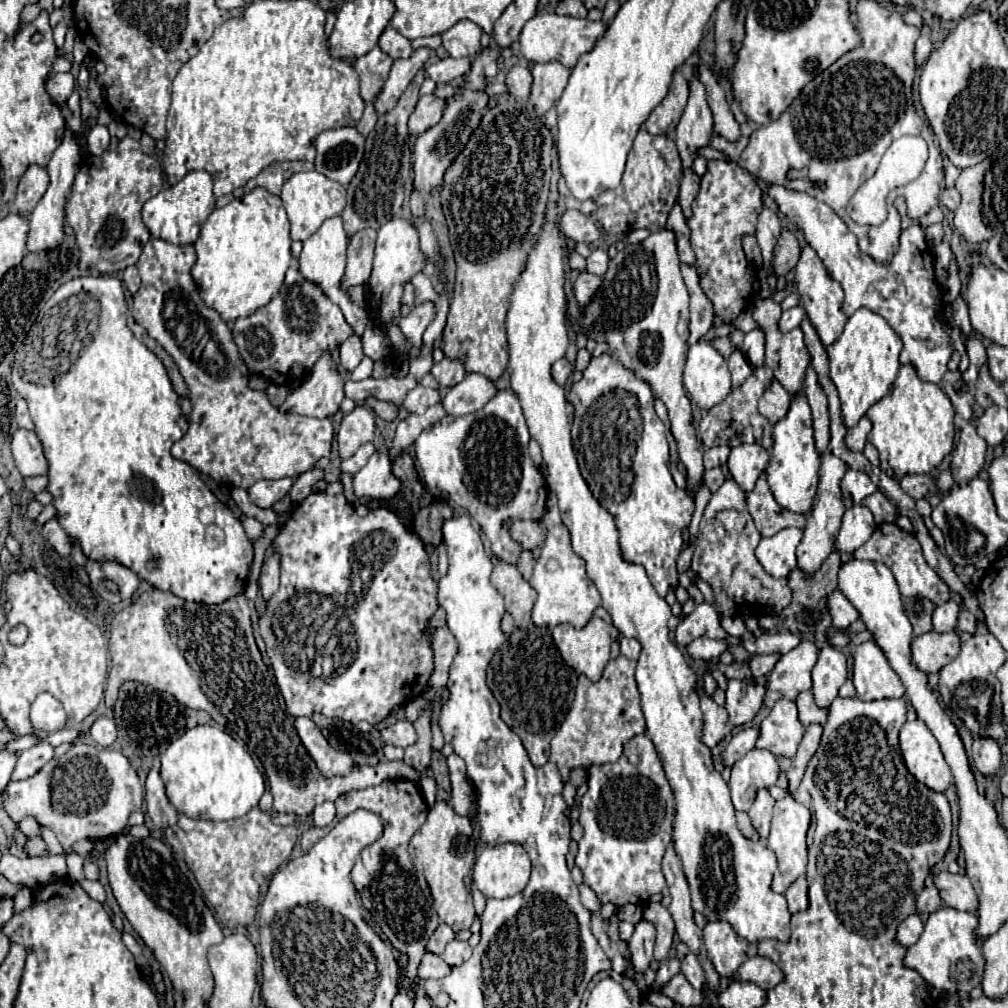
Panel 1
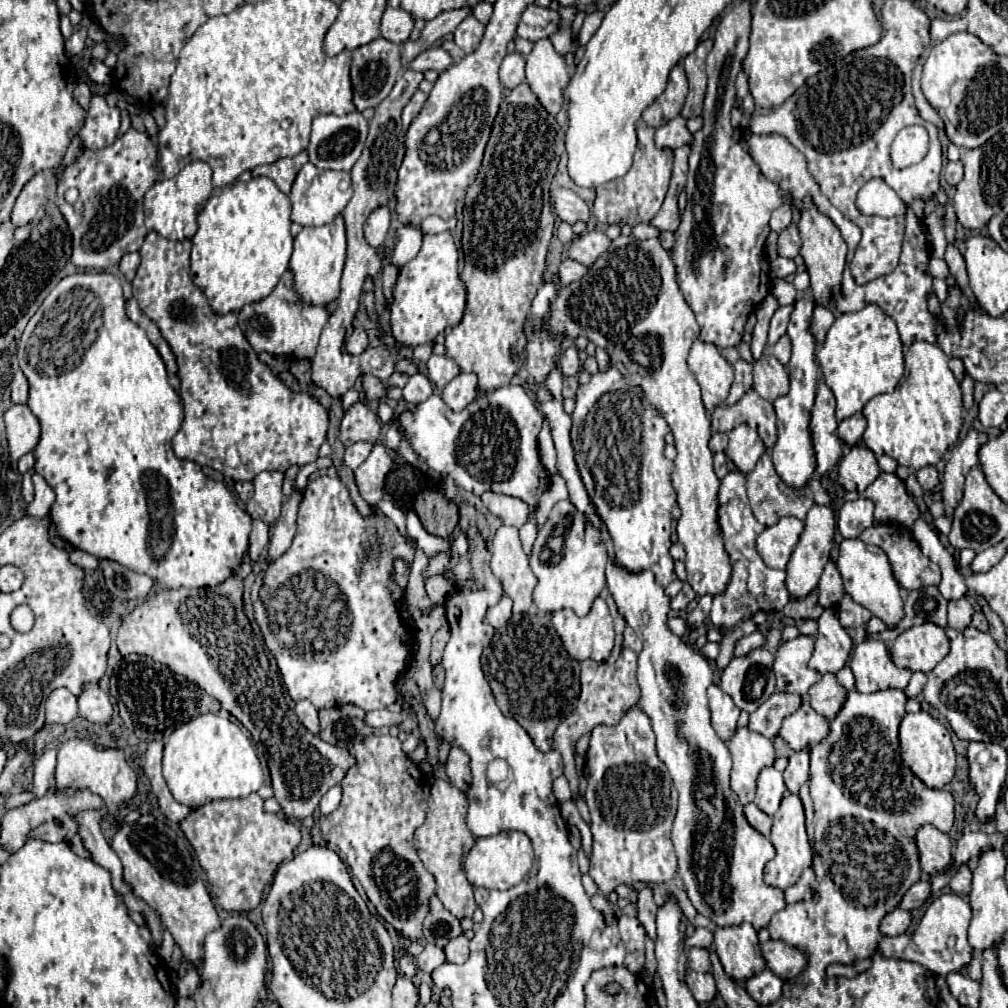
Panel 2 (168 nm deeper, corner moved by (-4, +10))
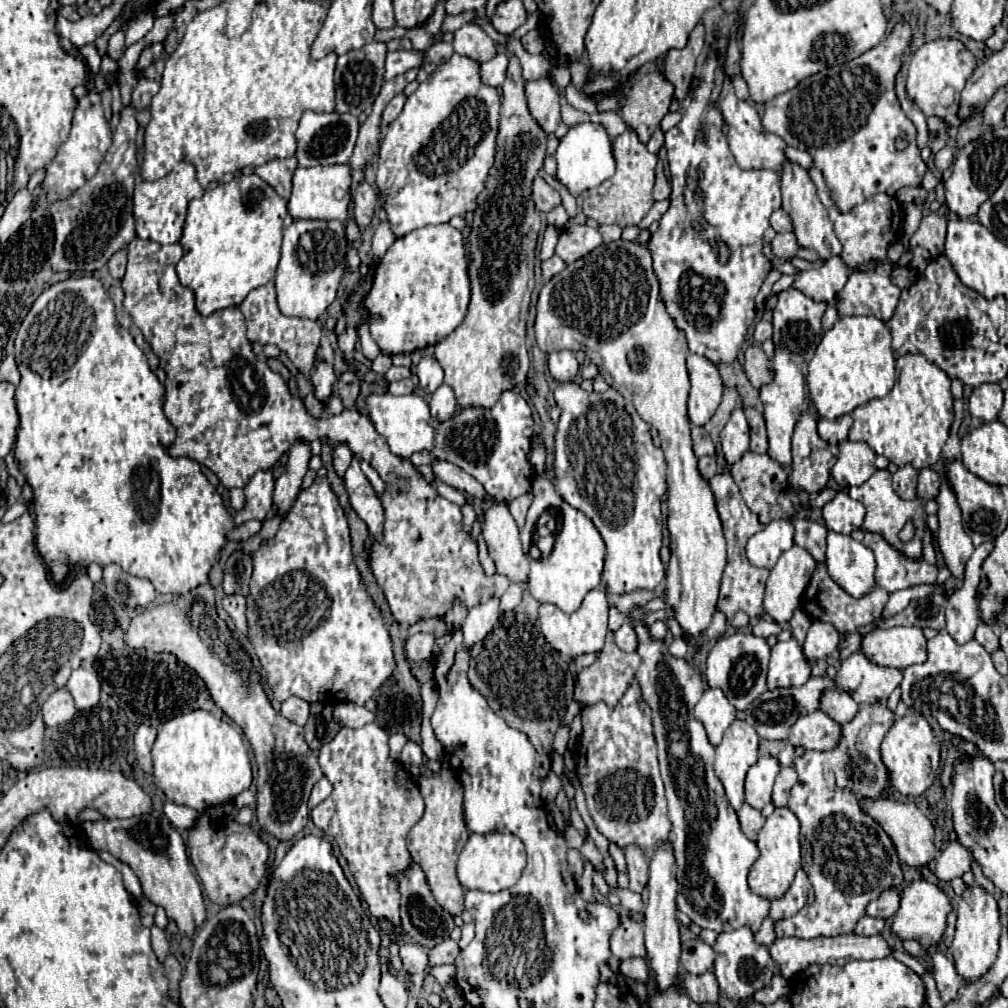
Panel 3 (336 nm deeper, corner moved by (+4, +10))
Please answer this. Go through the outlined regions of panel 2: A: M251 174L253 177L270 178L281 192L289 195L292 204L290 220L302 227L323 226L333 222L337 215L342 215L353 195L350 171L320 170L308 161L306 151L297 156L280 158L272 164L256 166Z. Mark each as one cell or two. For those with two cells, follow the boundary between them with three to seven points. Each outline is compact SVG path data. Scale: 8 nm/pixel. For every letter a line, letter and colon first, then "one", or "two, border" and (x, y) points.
A: two, border (307, 160), (298, 169), (289, 195)

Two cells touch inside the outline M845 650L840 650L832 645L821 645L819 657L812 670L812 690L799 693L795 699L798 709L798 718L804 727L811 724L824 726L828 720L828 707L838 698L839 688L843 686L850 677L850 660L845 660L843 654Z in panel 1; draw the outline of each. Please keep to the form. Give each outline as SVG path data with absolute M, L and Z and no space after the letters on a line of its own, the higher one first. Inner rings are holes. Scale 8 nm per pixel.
M821 645L819 657L812 670L812 692L815 704L819 708L828 708L838 698L839 688L843 686L846 680L850 677L850 660L845 660L843 654L845 650L840 650L832 645Z
M810 690L797 695L795 704L798 709L798 718L804 727L811 724L824 726L828 720L828 708L819 708L815 704L814 696Z

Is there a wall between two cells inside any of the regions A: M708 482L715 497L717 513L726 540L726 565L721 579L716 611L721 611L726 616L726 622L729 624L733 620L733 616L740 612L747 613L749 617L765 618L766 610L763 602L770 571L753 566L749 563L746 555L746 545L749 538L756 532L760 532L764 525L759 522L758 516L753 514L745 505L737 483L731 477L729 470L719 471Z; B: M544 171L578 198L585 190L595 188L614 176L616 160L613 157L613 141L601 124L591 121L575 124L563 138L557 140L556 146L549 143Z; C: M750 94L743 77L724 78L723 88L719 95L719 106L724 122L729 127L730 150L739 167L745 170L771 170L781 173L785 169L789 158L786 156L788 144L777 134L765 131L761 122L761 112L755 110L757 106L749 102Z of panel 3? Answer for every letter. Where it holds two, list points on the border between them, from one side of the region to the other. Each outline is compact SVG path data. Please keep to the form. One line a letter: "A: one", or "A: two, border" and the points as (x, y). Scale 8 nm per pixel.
A: one
B: two, border (556, 146), (554, 153), (555, 177)
C: two, border (732, 78), (734, 93), (741, 99), (748, 101)

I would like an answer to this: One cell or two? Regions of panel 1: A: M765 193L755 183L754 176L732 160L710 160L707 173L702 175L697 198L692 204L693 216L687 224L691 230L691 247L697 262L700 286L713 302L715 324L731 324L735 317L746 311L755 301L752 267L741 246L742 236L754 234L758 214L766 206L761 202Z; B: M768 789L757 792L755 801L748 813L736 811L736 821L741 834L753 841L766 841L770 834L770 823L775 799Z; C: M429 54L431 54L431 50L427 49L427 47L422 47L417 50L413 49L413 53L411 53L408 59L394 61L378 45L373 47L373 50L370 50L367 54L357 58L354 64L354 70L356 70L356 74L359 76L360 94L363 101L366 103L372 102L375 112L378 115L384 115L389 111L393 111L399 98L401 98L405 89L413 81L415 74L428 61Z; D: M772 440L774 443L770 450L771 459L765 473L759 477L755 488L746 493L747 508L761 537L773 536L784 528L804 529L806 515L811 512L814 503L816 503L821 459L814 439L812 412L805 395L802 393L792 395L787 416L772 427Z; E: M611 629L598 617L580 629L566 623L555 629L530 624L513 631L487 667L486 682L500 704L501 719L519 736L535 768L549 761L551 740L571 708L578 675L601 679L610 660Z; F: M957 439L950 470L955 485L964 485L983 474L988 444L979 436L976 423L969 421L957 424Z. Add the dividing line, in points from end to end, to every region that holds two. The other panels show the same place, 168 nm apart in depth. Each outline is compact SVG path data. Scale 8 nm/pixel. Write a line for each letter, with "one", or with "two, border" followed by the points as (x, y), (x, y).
A: one
B: two, border (748, 813), (748, 818), (760, 840)
C: two, border (394, 61), (384, 81), (372, 101)
D: two, border (764, 475), (772, 496), (782, 507), (805, 515)
E: two, border (552, 629), (551, 637), (560, 656), (578, 674)
F: one

